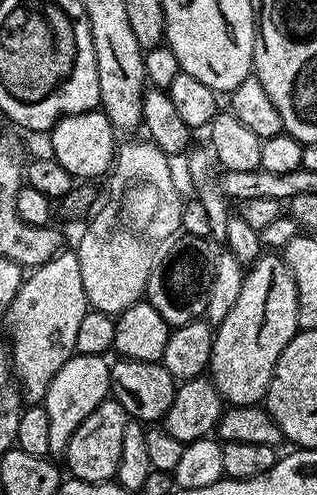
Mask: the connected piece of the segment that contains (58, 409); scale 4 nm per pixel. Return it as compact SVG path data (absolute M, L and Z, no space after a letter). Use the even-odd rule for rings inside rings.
M78 354L71 357L53 375L53 383L49 383L45 404L49 411L49 454L63 455L67 452L69 439L73 439L73 431L89 419L93 411L103 401L108 400L111 393L111 365L106 356L97 354Z

